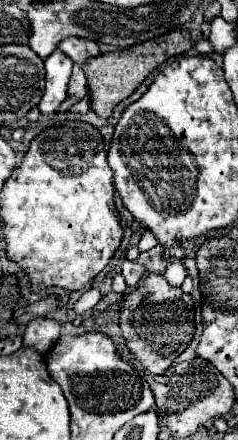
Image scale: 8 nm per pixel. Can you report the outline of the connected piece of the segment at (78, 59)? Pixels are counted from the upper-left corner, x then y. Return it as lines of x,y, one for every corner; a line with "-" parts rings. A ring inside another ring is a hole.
68,38
68,40
62,40
58,44
58,48
66,56
70,56
76,64
84,64
84,60
100,54
98,44
94,40
86,40
86,38

